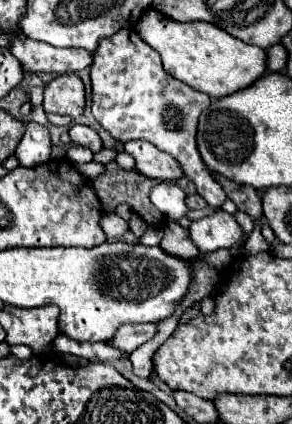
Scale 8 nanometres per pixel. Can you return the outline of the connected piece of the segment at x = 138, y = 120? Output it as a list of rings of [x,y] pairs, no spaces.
[[[120,29],[112,37],[100,41],[90,67],[90,79],[92,115],[114,139],[122,143],[146,139],[158,149],[170,153],[206,203],[210,207],[222,207],[226,193],[202,163],[196,143],[198,117],[210,105],[210,97],[206,97],[206,93],[198,93],[170,77],[170,73],[164,71],[158,53],[154,53],[154,49],[150,49],[150,45],[146,45],[134,29]]]

